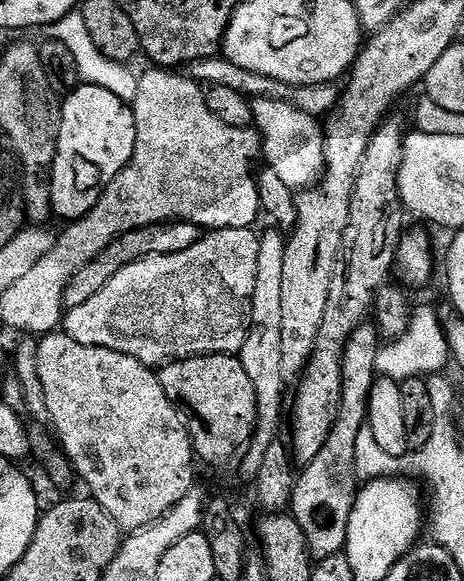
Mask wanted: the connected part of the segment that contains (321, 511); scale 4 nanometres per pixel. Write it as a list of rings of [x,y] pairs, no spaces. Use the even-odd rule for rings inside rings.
[[[377,326],[357,327],[344,349],[342,362],[342,404],[338,410],[336,425],[324,441],[324,449],[312,457],[312,461],[301,468],[294,491],[290,495],[289,514],[304,529],[308,549],[315,560],[333,555],[341,555],[346,549],[348,521],[352,517],[354,499],[360,490],[360,480],[356,473],[356,441],[360,429],[367,426],[370,394],[376,378],[376,359],[380,348]]]

